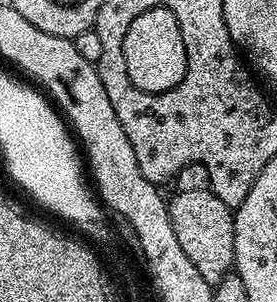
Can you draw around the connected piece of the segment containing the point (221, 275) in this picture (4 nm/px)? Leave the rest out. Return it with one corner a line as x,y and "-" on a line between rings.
207,186
188,187
180,191
176,196
168,199
168,212
170,213
170,225
174,225
174,234
178,236
178,242
182,245
186,257
190,257
194,269
206,277
210,284
221,283
233,270
236,262
234,255
234,211
226,206
222,200
214,194

